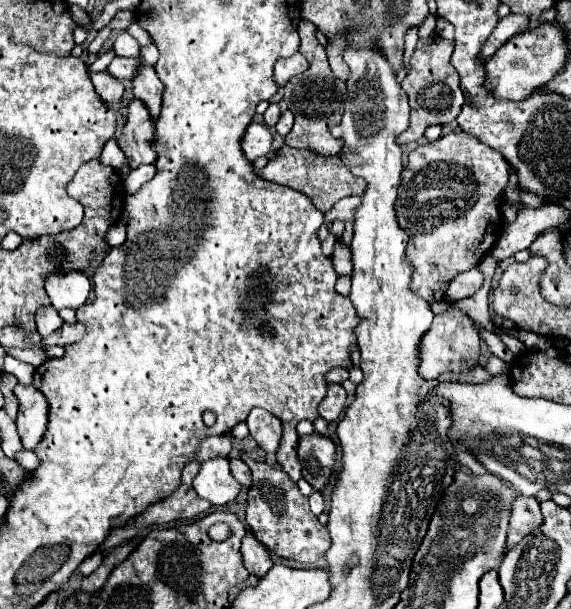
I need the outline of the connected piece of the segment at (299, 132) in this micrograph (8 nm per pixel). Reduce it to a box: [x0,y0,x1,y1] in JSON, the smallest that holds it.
[282,20,348,156]

